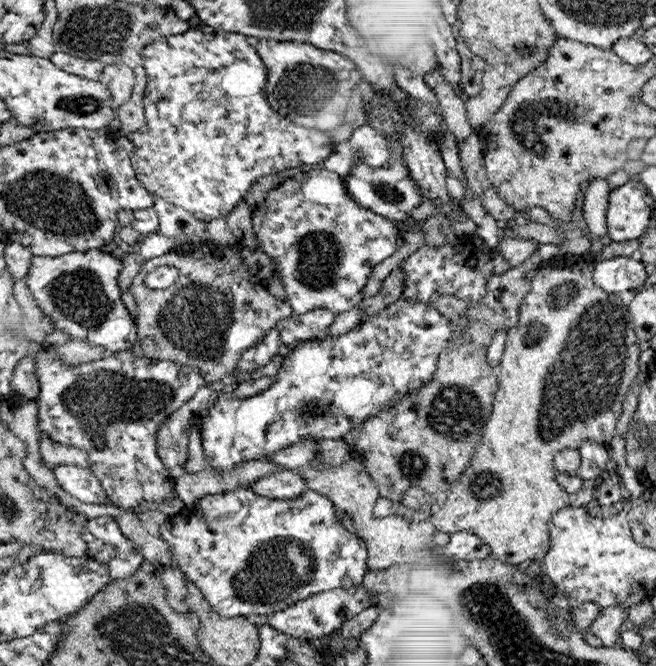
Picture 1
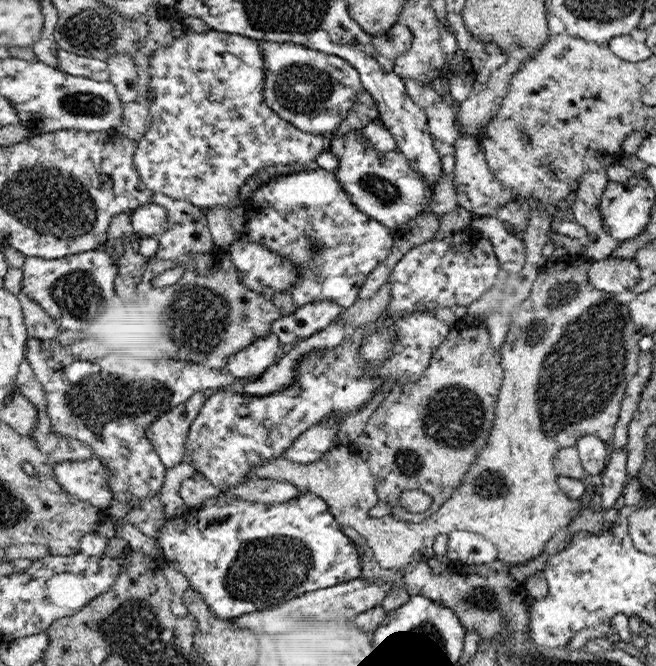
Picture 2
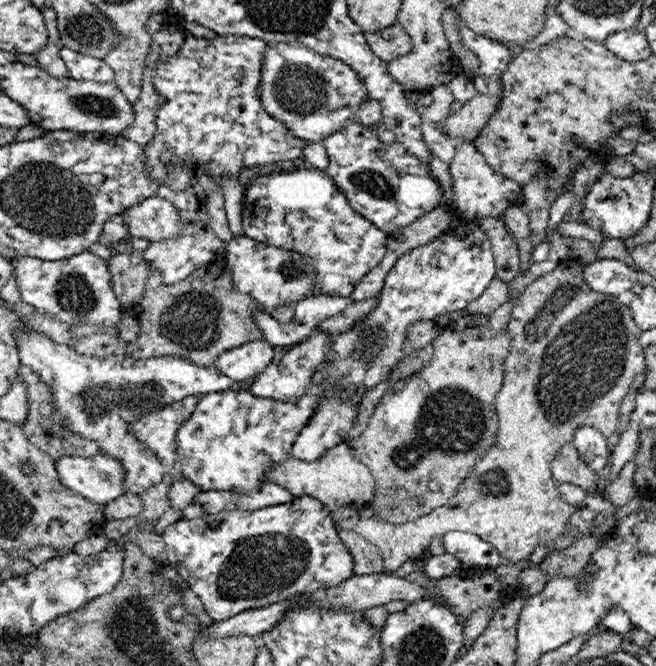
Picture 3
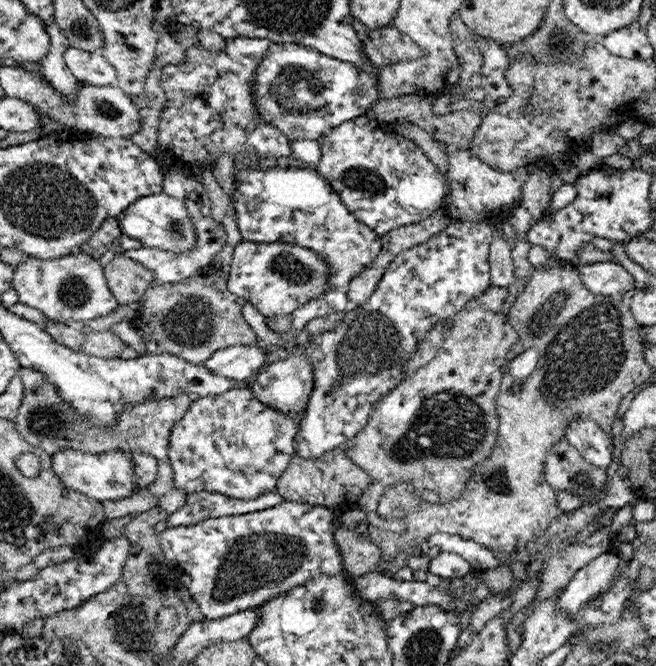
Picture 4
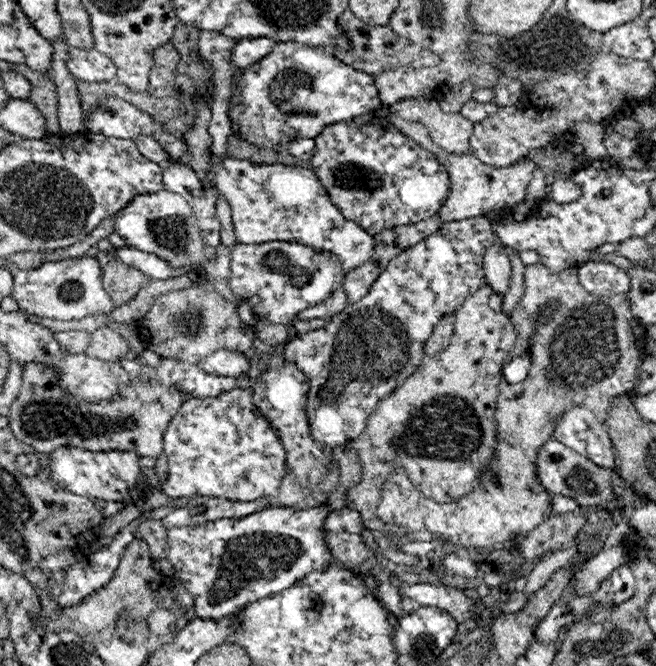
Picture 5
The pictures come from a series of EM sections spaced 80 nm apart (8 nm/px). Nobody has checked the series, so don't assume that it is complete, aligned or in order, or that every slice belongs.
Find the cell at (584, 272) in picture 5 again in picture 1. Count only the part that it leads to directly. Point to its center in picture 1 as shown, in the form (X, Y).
(619, 274)

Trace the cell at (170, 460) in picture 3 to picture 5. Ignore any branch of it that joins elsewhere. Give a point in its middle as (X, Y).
(45, 416)

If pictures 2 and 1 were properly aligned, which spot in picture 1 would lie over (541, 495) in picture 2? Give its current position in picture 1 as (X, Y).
(541, 495)

